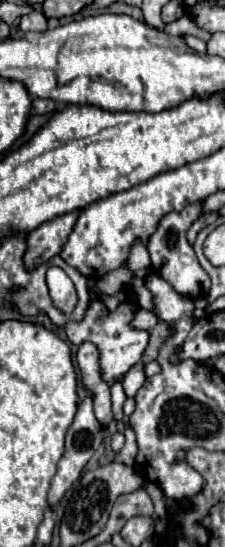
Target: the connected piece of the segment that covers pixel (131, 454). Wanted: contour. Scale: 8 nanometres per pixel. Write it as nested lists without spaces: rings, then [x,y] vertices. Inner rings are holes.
[[[124,417],[124,424],[125,443],[122,450],[114,457],[114,461],[133,466],[135,465],[135,460],[133,459],[136,458],[138,451],[136,436],[132,427],[128,424],[128,417]]]

